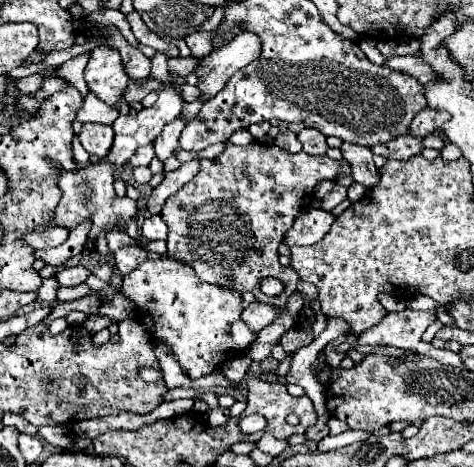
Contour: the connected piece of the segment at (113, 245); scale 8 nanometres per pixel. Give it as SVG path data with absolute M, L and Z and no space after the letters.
M118 230L106 234L106 240L108 240L108 248L110 248L112 252L116 252L118 248L122 248L122 246L126 246L126 244L140 244L138 240L130 238L126 232L118 232Z

